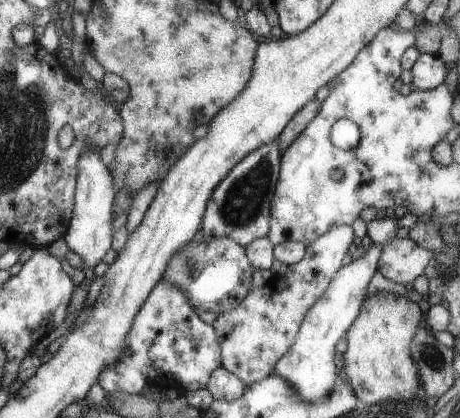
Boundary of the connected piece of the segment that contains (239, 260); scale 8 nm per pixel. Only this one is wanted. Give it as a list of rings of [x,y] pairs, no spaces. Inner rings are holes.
[[[197,232],[188,243],[172,254],[161,280],[184,293],[188,303],[197,312],[209,311],[218,315],[235,308],[248,294],[254,269],[248,261],[245,248],[234,240],[222,236],[199,236],[201,232]]]

